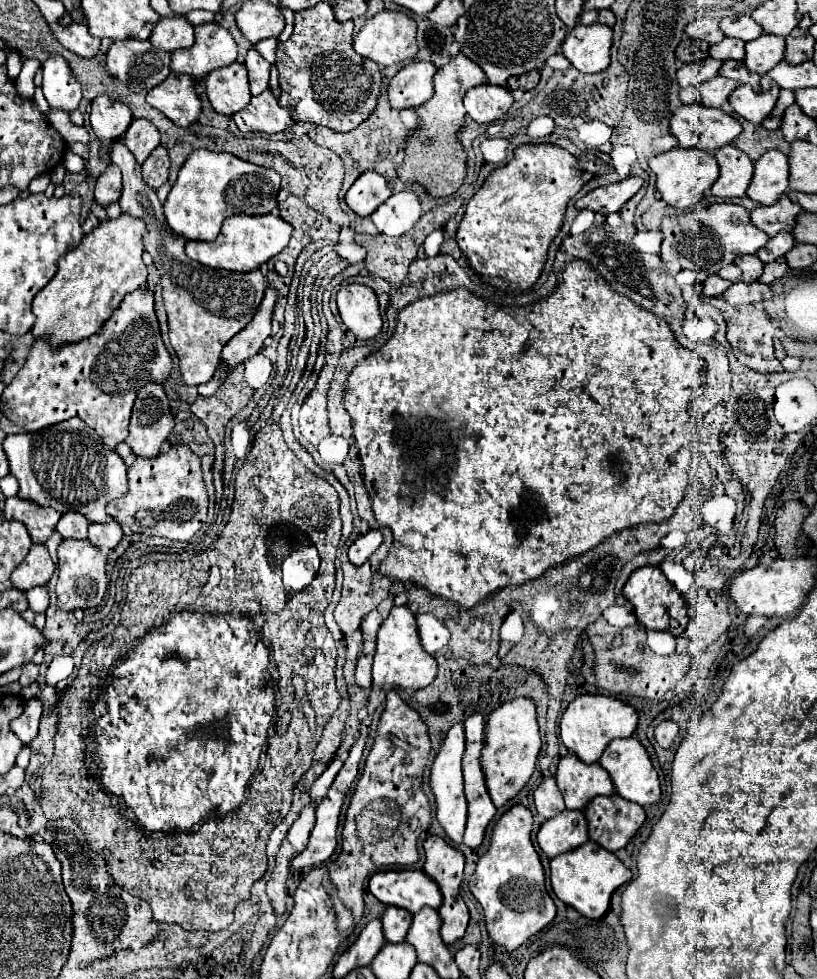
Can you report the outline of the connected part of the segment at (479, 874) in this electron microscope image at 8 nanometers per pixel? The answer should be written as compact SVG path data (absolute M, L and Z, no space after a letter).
M514 805L506 811L494 827L490 849L480 857L474 875L470 877L470 891L484 907L486 929L494 943L508 951L524 945L532 935L544 929L556 917L556 905L544 885L544 869L538 853L530 841L532 813L524 805Z

